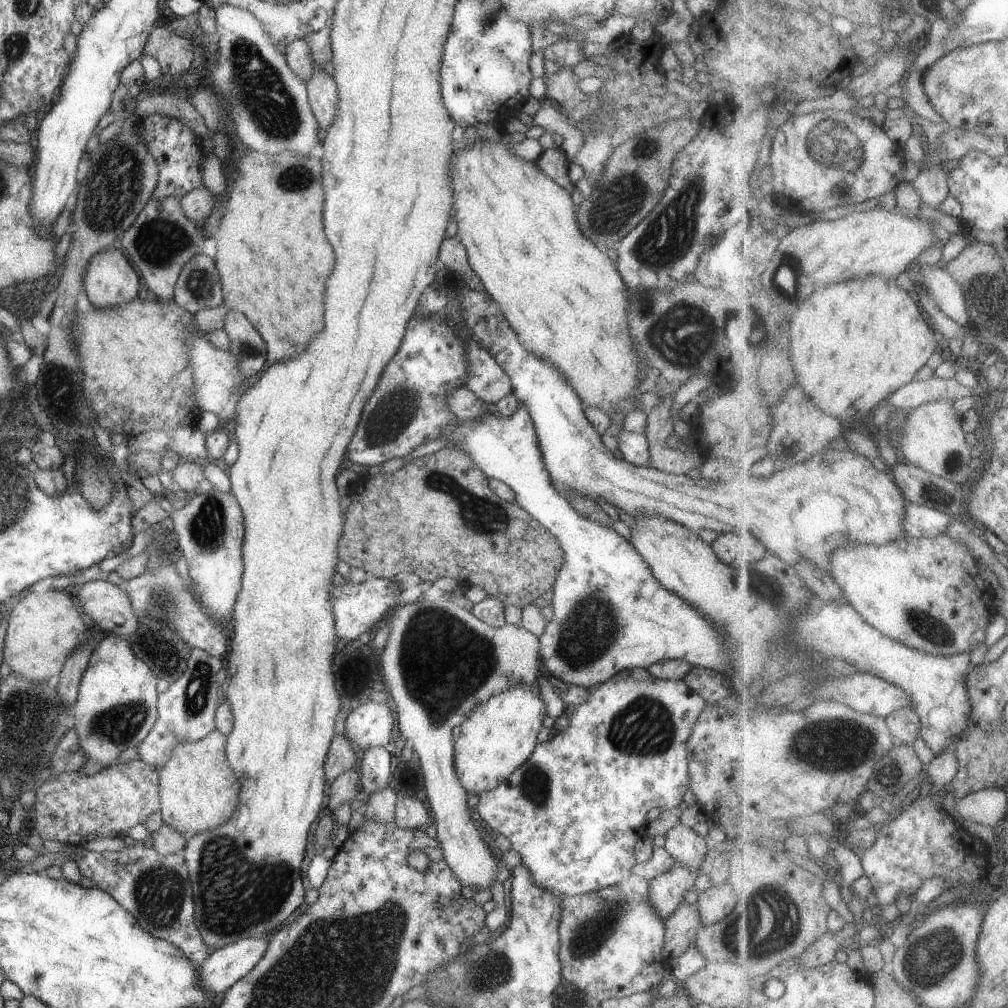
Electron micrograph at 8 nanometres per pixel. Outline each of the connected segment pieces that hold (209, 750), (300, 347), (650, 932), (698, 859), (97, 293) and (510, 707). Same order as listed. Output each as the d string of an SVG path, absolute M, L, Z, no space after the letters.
M216 728L196 742L180 743L159 772L160 814L163 824L186 837L212 830L234 816L240 787L228 764L225 748L227 736Z
M253 151L251 154L246 154L243 158L237 159L234 162L232 161L232 171L227 173L228 190L225 196L225 214L217 230L212 232L217 242L217 254L213 259L221 278L224 295L223 304L230 311L242 313L260 333L266 347L266 362L264 362L263 368L244 380L244 384L240 386L242 392L255 385L265 372L268 371L269 366L276 364L277 361L295 357L304 351L310 344L311 338L314 338L321 330L324 330L324 288L326 288L326 280L330 278L332 268L334 268L334 250L332 250L330 242L324 238L324 228L322 228L322 212L325 202L322 169L323 164L318 157L307 157L306 155L299 155L298 153L288 151L274 155Z
M631 878L618 886L560 900L561 975L598 1002L656 991L668 970L663 956L665 922L648 902L650 882Z
M680 824L674 825L665 836L664 848L673 859L696 873L707 856L709 838L700 836Z
M118 246L89 260L84 290L94 309L123 307L138 297L140 282L128 261Z
M517 685L508 691L503 691L502 693L498 693L497 695L491 696L485 703L479 704L476 709L474 709L473 714L469 716L465 721L460 725L460 735L458 740L456 740L454 745L454 768L456 771L456 776L462 785L462 788L468 794L476 794L480 796L483 792L491 791L495 789L497 786L500 786L501 782L507 780L507 778L517 769L520 768L530 758L532 752L536 748L538 742L536 738L538 738L538 732L540 732L540 728L542 728L542 719L546 715L546 707L544 706L544 702L542 701L542 697L540 693L537 695L533 691L522 687L521 685Z

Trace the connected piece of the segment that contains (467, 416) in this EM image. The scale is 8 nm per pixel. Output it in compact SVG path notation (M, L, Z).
M462 386L452 391L447 397L447 403L451 410L451 415L458 421L470 422L479 419L488 412L488 403L479 399L475 392L468 387Z

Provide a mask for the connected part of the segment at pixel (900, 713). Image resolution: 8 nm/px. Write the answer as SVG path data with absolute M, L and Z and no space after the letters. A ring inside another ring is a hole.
M905 706L887 716L897 742L914 745L923 734L923 722L914 706Z

